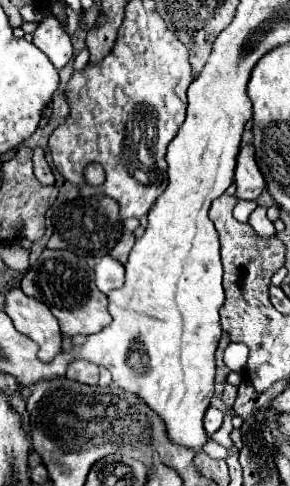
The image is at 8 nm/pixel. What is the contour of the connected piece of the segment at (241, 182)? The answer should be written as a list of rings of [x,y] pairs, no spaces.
[[[253,144],[241,146],[241,152],[237,156],[237,166],[235,166],[235,186],[237,186],[235,196],[243,200],[255,200],[265,190],[263,174],[259,172],[255,162]]]

